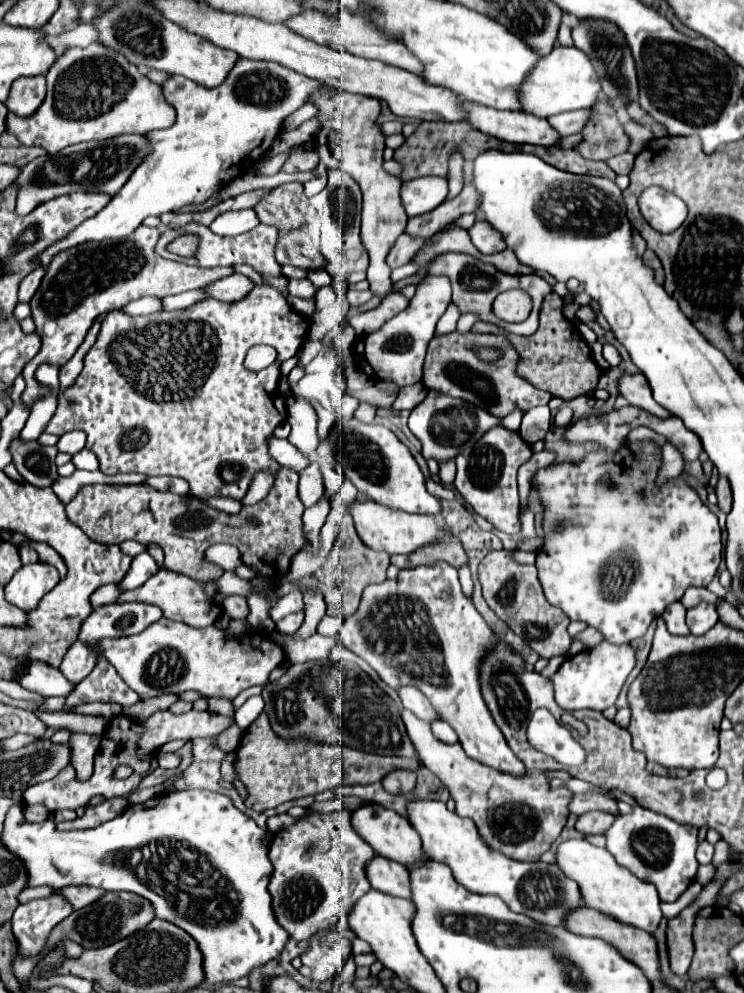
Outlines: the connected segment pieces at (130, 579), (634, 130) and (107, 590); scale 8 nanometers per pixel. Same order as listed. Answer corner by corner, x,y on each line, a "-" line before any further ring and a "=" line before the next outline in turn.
144,551
144,553
140,553
140,555
134,557
132,567
130,567
128,573
124,575
124,581
118,583
118,587
124,589
124,591
136,589
136,587
144,585
144,581
148,581
148,577
152,577
156,571
158,571
156,561
150,557
148,551
=
630,121
630,123
626,125
626,135
630,137
630,147
628,147
628,151
634,153
634,155
638,155
638,153
648,145
648,141
654,137
648,127
642,127
642,125
634,123
634,121
=
102,585
100,589
96,589
90,597
90,605
92,609
98,609
100,605
108,605
108,603
114,603
118,599
122,591
116,589
116,585

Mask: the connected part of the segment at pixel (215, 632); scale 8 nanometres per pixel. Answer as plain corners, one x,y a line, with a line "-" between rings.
160,619
152,623
146,631
122,639
104,639
100,643
106,659
116,667
118,675
144,699
164,695
164,693
184,693
184,691
200,691
210,697
236,699
236,695
252,685
264,685
274,667
284,663
284,649
274,643
270,633
248,629
242,635
226,635
226,631
210,625
204,629
196,629
178,621

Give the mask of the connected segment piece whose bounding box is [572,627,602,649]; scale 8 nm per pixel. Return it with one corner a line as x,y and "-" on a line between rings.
586,627
582,633
578,633
578,635
574,635
572,637
574,641
580,641
586,649
588,647
594,647
594,645
598,645
598,641
602,639
602,635
596,631
596,629
592,629
592,627

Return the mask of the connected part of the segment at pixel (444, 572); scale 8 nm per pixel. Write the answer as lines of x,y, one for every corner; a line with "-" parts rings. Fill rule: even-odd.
436,561
436,565
400,569
396,579
368,585
356,613
344,619
338,637
392,689
404,685
420,689
436,707
440,719
450,723
458,733
468,757
512,775
526,773
488,713
480,693
478,671
482,657
494,643
494,633
476,611
470,597
462,593
452,565
-
378,629
382,631
384,649
378,649

